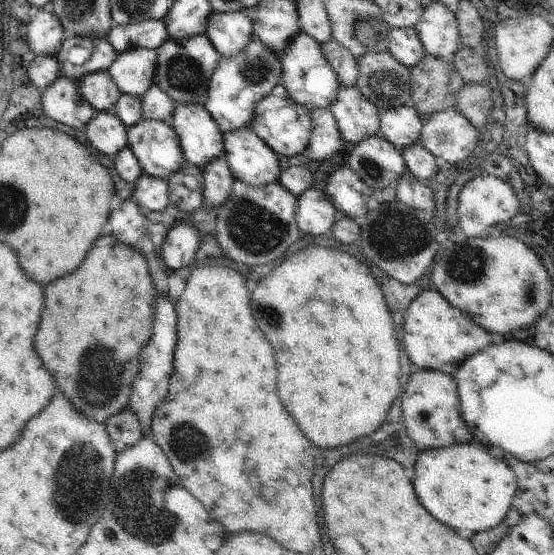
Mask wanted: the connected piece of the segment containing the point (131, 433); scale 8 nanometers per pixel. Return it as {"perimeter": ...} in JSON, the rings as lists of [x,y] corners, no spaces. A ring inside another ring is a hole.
{"perimeter":[[[130,404],[127,407],[123,407],[123,411],[119,411],[113,417],[109,417],[106,425],[109,439],[113,441],[117,454],[129,449],[129,447],[133,447],[145,436],[143,429],[141,429],[141,423],[135,417]]]}

